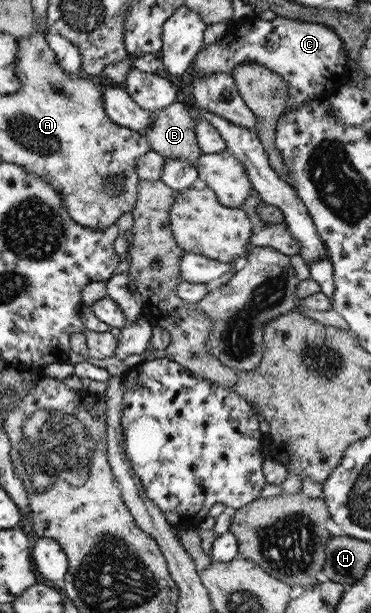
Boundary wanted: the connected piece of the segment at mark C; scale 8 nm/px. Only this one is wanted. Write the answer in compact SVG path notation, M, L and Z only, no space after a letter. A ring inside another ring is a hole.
M278 16L272 20L255 20L249 26L249 40L247 40L247 20L241 24L237 34L229 34L227 38L209 43L202 47L195 59L195 74L223 74L231 72L245 62L257 62L279 74L287 88L286 110L301 108L313 98L330 96L339 88L344 88L343 78L347 72L348 58L341 37L329 26L321 23L296 21ZM225 50L225 56L223 52ZM229 50L229 60L227 60ZM233 52L233 54L231 54Z

